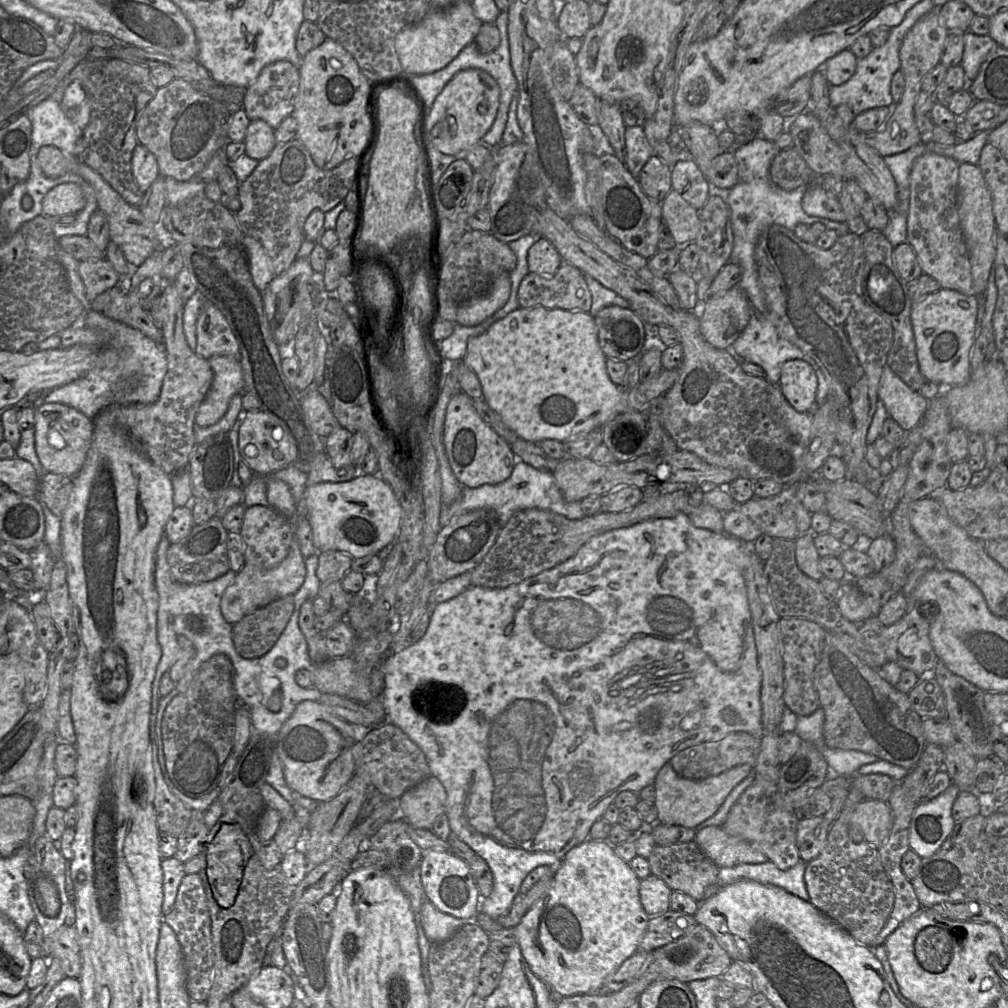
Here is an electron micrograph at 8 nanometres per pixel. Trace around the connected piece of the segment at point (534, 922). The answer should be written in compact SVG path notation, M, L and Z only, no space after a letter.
M587 839L571 848L563 857L561 863L554 867L554 877L549 889L528 909L518 925L504 928L494 932L487 932L491 941L498 941L507 947L518 944L523 957L530 970L546 983L551 989L553 996L566 997L577 994L589 994L601 992L605 980L613 974L621 964L639 950L640 942L645 934L650 916L644 910L640 901L640 879L631 868L630 864L621 859L614 847L606 840Z

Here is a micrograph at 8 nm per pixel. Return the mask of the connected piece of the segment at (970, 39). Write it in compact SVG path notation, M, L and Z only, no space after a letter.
M966 31L964 34L964 51L961 61L961 66L964 70L966 77L966 87L967 79L974 80L977 76L980 66L987 57L988 53L998 46L998 43L994 41L989 35L977 35L971 31Z

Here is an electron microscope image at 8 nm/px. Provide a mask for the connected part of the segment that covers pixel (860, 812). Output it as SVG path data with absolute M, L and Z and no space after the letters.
M864 799L854 809L849 824L858 826L864 840L876 849L880 848L889 836L893 815L888 802L877 799Z

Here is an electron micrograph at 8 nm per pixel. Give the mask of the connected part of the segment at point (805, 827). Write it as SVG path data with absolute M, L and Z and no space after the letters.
M823 816L800 818L797 823L796 845L802 861L808 863L822 851L830 826Z

